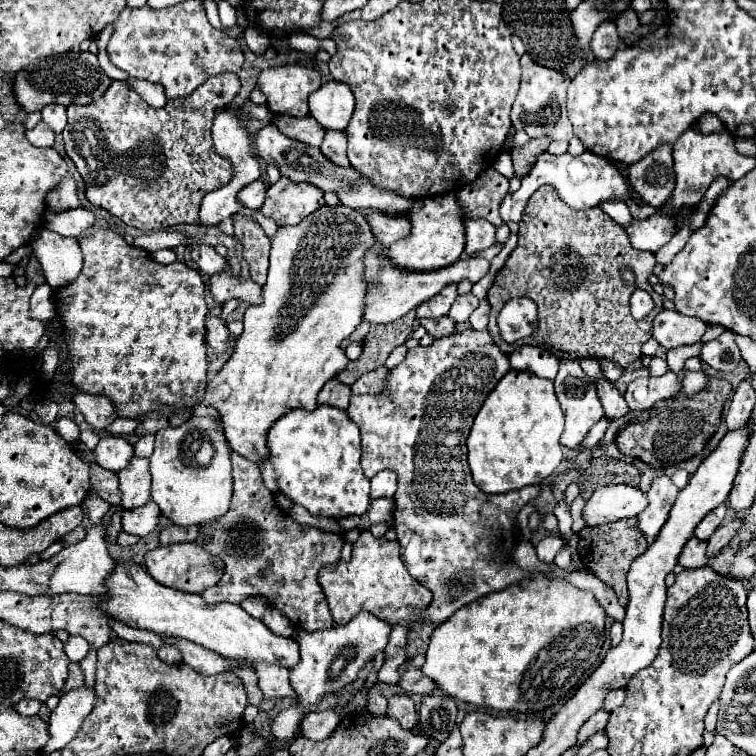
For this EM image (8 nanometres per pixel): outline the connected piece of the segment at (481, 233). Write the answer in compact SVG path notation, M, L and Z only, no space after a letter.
M469 219L465 221L465 253L475 255L495 243L495 225L485 219Z

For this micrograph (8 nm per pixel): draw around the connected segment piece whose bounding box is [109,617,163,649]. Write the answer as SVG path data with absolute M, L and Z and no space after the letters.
M109 617L109 627L125 641L131 641L131 643L147 643L151 645L153 649L159 649L163 645L161 637L155 635L155 633L149 633L149 631L143 631L143 629L135 629L135 627L129 627L117 619L111 619Z

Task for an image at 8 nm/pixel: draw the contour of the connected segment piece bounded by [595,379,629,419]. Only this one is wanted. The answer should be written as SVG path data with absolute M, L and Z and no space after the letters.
M605 379L605 383L595 383L597 385L597 393L599 393L599 399L603 403L603 409L605 409L605 415L609 419L615 419L615 417L623 417L629 413L629 405L625 403L623 395Z

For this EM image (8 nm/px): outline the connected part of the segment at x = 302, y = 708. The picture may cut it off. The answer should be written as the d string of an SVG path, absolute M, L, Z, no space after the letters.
M369 611L357 613L343 627L331 627L331 629L325 629L325 631L297 629L297 635L293 635L293 639L299 641L301 661L291 671L291 687L299 695L299 705L281 711L273 719L271 731L275 735L275 739L281 741L281 743L289 741L293 737L293 733L299 729L299 723L301 723L303 715L309 713L309 711L313 711L315 705L321 701L323 695L341 691L345 685L353 683L359 677L359 673L363 671L363 667L369 661L373 661L379 651L383 651L387 647L391 629L393 627L389 623L377 619Z

